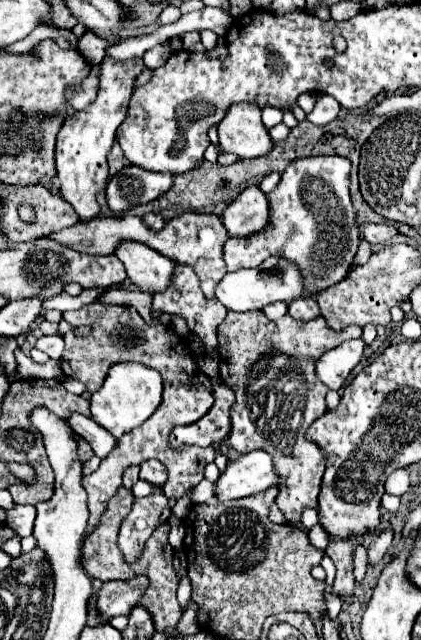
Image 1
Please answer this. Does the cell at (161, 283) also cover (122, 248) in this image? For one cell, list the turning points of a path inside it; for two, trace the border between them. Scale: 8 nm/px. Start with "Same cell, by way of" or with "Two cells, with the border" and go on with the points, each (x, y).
Same cell, by way of (151, 277)

